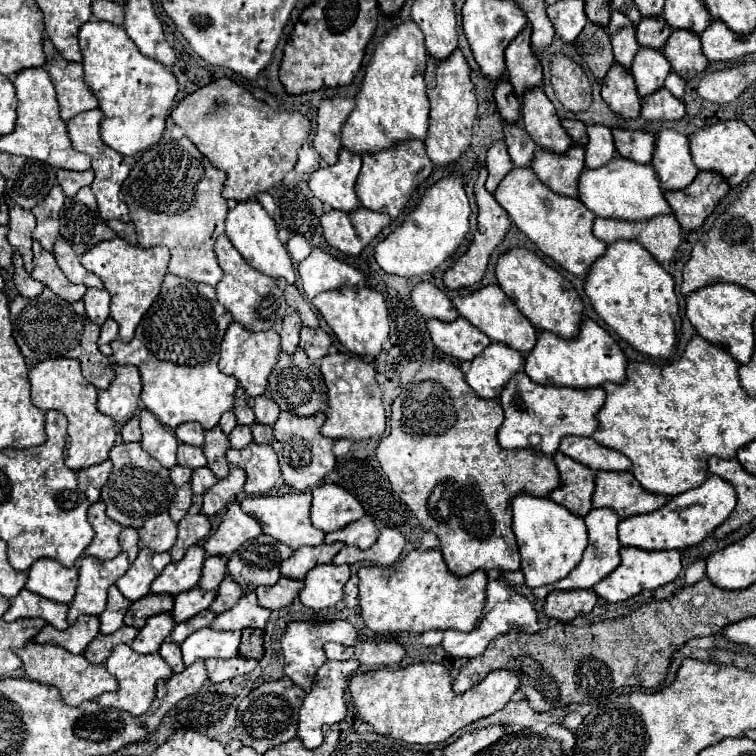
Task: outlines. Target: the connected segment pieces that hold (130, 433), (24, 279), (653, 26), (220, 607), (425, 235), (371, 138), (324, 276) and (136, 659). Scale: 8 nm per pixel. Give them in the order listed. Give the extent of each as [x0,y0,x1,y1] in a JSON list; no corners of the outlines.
[[120,418,142,442],[14,252,44,298],[636,18,672,48],[210,576,242,614],[376,174,470,276],[342,18,428,152],[298,248,364,300],[98,644,172,716]]

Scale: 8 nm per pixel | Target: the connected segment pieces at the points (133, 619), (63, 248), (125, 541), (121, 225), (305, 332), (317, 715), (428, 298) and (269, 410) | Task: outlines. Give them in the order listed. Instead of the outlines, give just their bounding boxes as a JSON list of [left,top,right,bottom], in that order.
[[124,594,174,628],[54,238,102,288],[120,528,138,562],[108,220,136,244],[300,328,330,362],[298,660,360,748],[412,282,458,322],[250,396,280,426]]

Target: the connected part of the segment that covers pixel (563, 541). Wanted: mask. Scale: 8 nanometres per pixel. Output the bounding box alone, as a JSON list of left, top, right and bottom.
[512,494,588,588]

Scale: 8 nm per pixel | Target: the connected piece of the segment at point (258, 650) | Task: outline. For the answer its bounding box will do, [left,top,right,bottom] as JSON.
[240,628,264,660]

